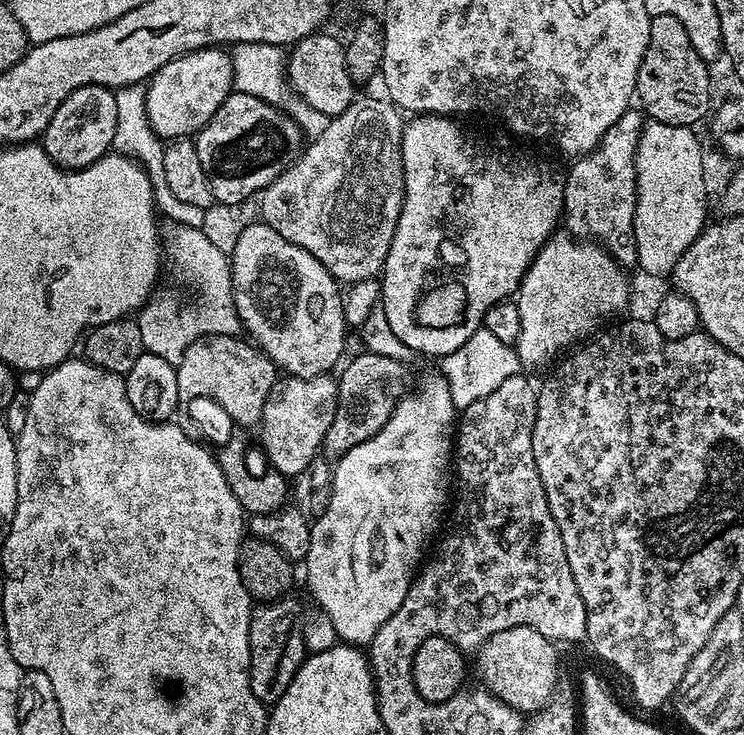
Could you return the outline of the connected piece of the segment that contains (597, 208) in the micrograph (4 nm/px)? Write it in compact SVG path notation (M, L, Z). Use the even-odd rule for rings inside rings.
M629 107L627 112L606 130L599 146L586 156L581 156L569 170L564 181L563 227L568 235L578 240L599 244L616 259L625 270L635 269L636 263L636 147L640 141L640 132L646 123L646 116L639 107Z

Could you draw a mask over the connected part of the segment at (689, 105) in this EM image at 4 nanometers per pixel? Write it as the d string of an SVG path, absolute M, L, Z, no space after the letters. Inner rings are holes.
M654 16L650 22L650 42L636 75L635 99L647 119L692 128L704 115L707 117L713 107L712 76L708 68L709 61L698 58L698 50L694 50L686 35L686 26L682 26L676 16Z

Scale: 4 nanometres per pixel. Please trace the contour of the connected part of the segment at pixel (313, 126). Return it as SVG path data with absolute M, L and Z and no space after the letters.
M240 43L231 51L232 65L234 66L233 89L240 93L261 98L264 102L270 102L281 112L287 112L288 117L299 125L301 131L310 131L316 135L326 130L331 117L322 111L314 110L299 96L292 94L291 85L287 81L287 55L281 45L270 43Z

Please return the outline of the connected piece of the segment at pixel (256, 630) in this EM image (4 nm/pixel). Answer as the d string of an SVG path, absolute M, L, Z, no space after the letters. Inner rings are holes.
M293 598L260 602L255 605L250 622L250 678L254 698L271 706L286 694L286 686L304 661L304 632L300 629L300 604Z

